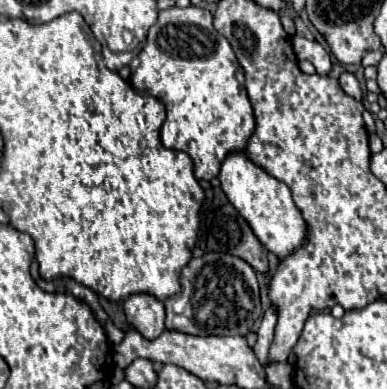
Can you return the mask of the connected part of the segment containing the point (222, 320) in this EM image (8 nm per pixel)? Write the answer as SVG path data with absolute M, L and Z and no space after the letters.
M207 252L201 258L193 258L185 270L181 272L183 292L165 300L165 328L185 332L191 336L245 336L253 324L261 318L261 302L259 302L259 284L255 278L255 270L241 258L231 254Z

